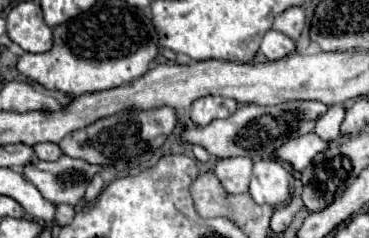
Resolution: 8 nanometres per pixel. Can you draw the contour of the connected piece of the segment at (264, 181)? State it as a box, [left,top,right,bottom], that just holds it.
[251,160,291,208]

